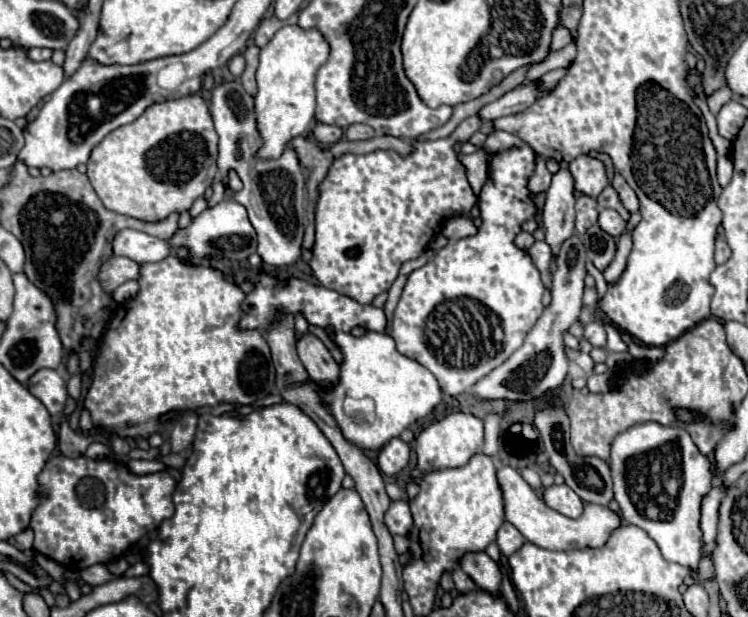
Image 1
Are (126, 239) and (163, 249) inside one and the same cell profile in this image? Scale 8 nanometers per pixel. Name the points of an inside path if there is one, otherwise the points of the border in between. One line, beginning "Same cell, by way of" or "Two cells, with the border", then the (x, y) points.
Same cell, by way of (128, 235), (136, 249)

